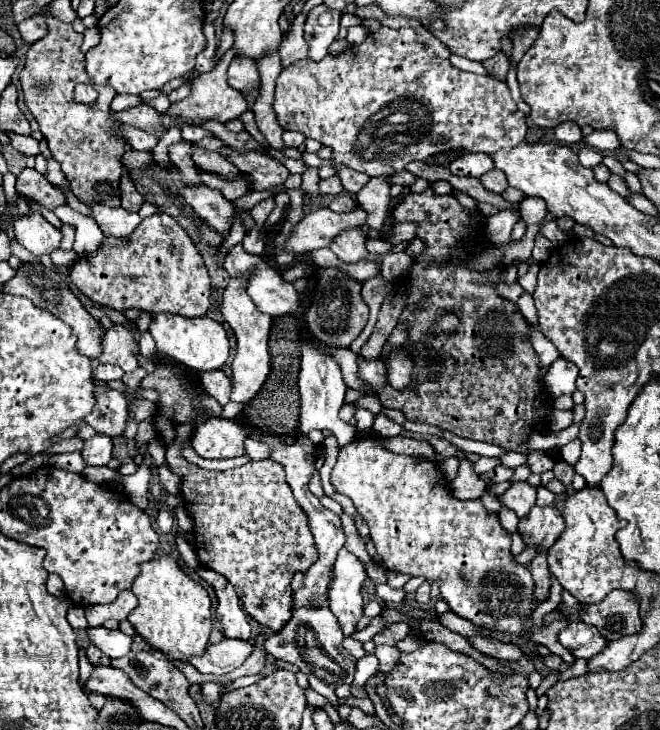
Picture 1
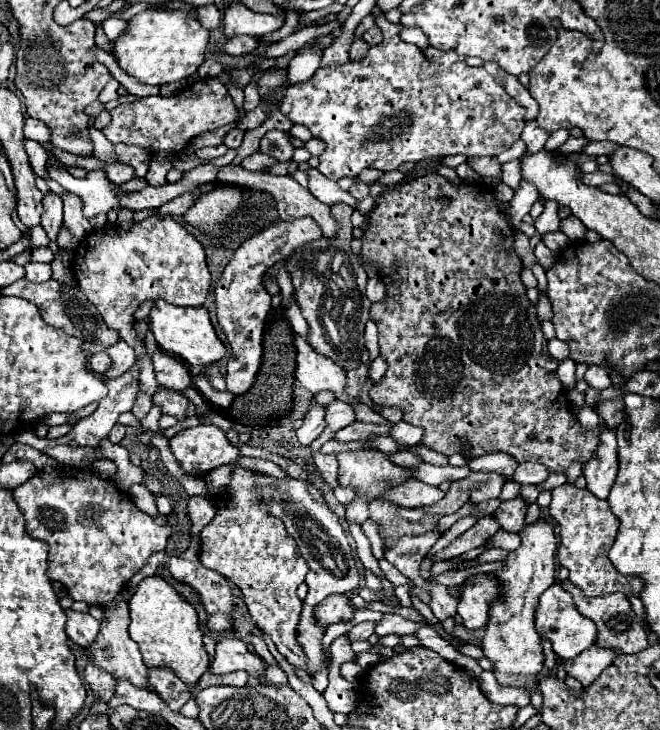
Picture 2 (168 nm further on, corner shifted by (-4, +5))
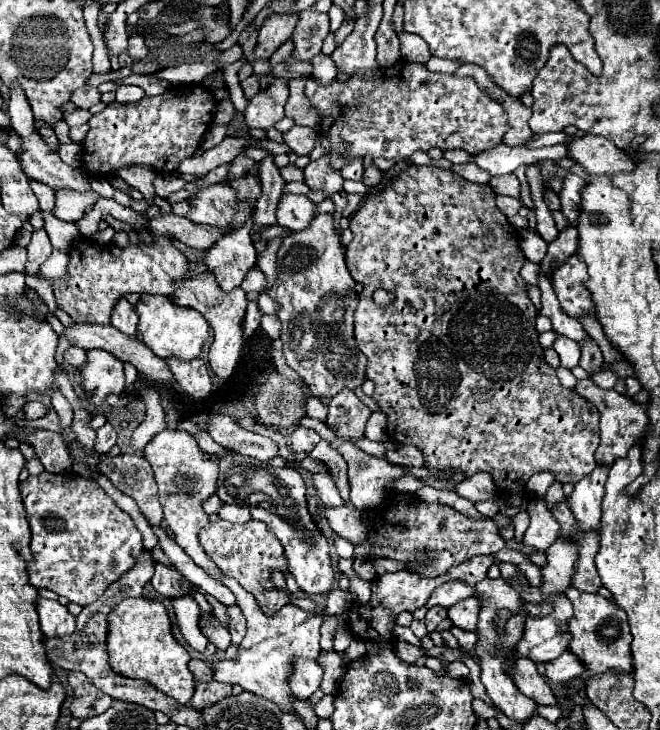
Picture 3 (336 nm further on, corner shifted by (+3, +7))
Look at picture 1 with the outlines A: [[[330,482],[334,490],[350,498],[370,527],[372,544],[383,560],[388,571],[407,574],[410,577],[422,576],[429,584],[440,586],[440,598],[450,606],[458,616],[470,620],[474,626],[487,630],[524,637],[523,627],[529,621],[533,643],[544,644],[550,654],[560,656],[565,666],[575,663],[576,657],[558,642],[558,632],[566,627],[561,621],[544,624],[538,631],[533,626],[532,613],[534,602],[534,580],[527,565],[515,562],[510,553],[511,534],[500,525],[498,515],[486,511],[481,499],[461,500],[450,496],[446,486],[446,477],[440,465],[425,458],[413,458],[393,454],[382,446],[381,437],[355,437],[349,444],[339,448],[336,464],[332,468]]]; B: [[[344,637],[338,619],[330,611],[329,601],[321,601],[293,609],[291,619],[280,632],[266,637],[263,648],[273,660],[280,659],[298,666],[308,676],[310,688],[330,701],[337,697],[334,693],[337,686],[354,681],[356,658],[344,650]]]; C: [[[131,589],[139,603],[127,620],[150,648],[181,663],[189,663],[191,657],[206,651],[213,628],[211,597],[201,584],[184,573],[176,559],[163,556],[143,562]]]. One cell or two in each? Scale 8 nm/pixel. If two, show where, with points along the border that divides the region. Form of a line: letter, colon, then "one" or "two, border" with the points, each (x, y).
A: one
B: one
C: one

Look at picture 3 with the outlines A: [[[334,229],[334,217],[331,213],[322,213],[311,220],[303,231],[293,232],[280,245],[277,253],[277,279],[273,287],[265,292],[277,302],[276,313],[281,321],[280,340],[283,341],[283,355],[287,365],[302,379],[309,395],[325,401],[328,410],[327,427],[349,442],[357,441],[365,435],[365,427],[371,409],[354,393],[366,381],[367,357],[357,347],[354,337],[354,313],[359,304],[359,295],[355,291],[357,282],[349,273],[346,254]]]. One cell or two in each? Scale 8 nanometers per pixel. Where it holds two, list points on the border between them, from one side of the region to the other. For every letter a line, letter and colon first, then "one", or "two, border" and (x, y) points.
A: two, border (353, 391), (344, 389), (325, 401)

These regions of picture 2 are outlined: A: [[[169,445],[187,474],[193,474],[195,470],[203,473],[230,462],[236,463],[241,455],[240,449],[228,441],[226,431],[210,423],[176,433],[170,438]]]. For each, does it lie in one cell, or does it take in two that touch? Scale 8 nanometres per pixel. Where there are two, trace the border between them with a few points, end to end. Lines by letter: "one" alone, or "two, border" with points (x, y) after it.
A: one

